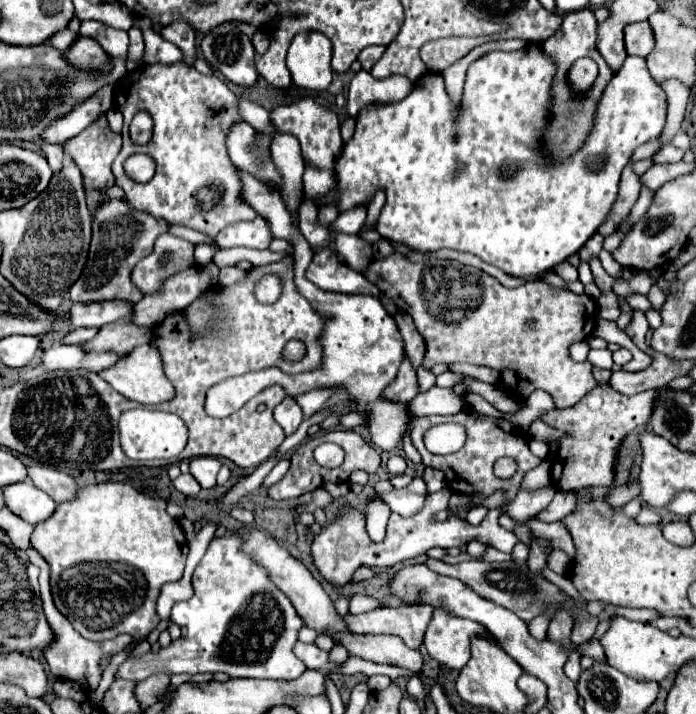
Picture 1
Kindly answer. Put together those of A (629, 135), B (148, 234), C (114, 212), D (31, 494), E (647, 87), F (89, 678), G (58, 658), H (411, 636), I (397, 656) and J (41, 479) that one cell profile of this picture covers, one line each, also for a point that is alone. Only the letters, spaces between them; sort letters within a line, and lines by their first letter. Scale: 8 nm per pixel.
A E
B C
D
F G
H
I
J

